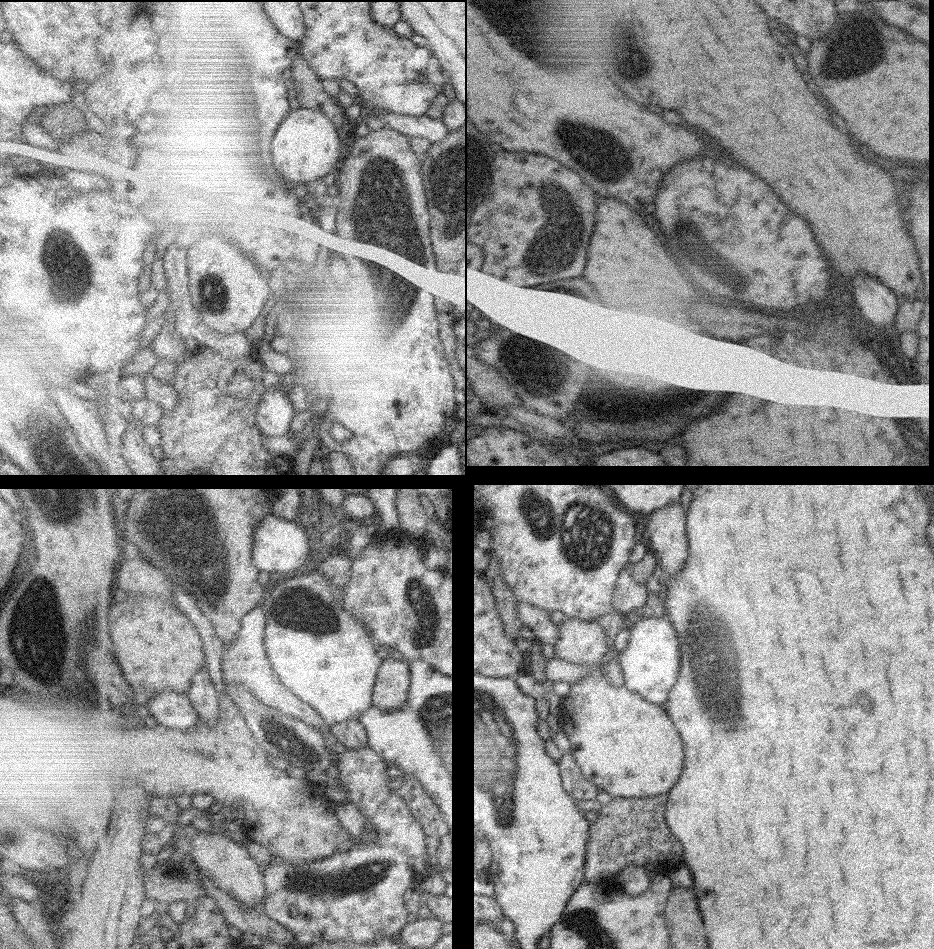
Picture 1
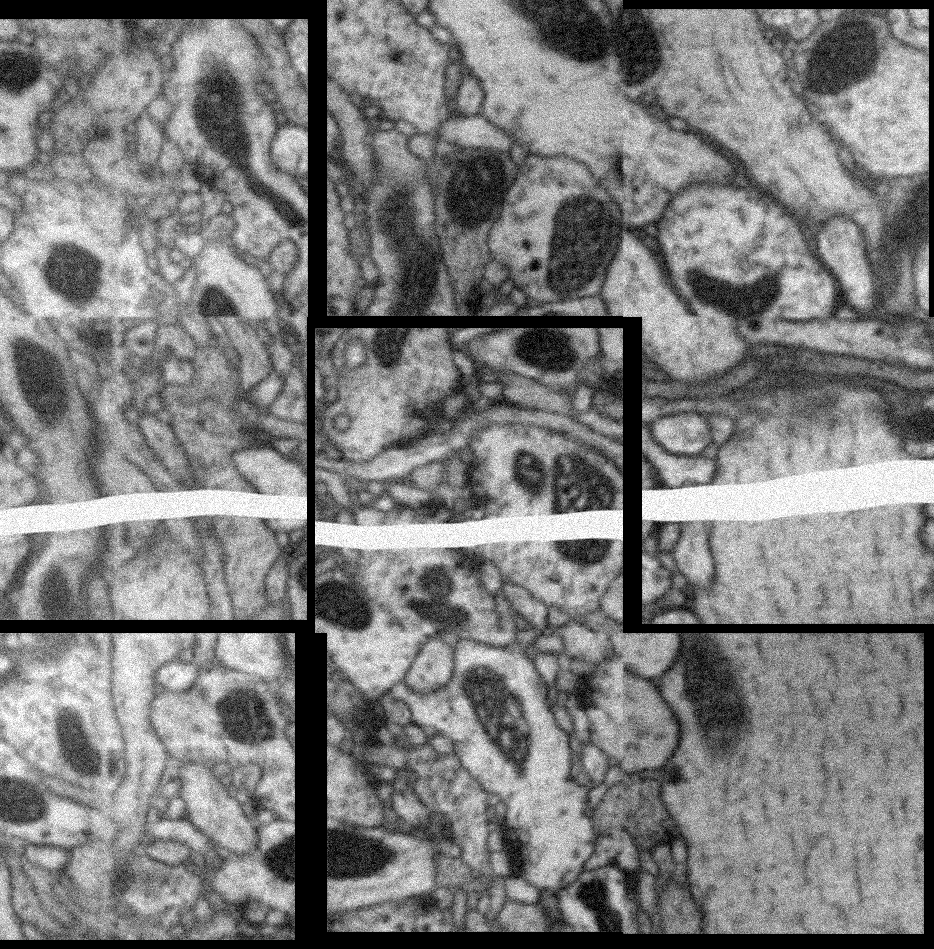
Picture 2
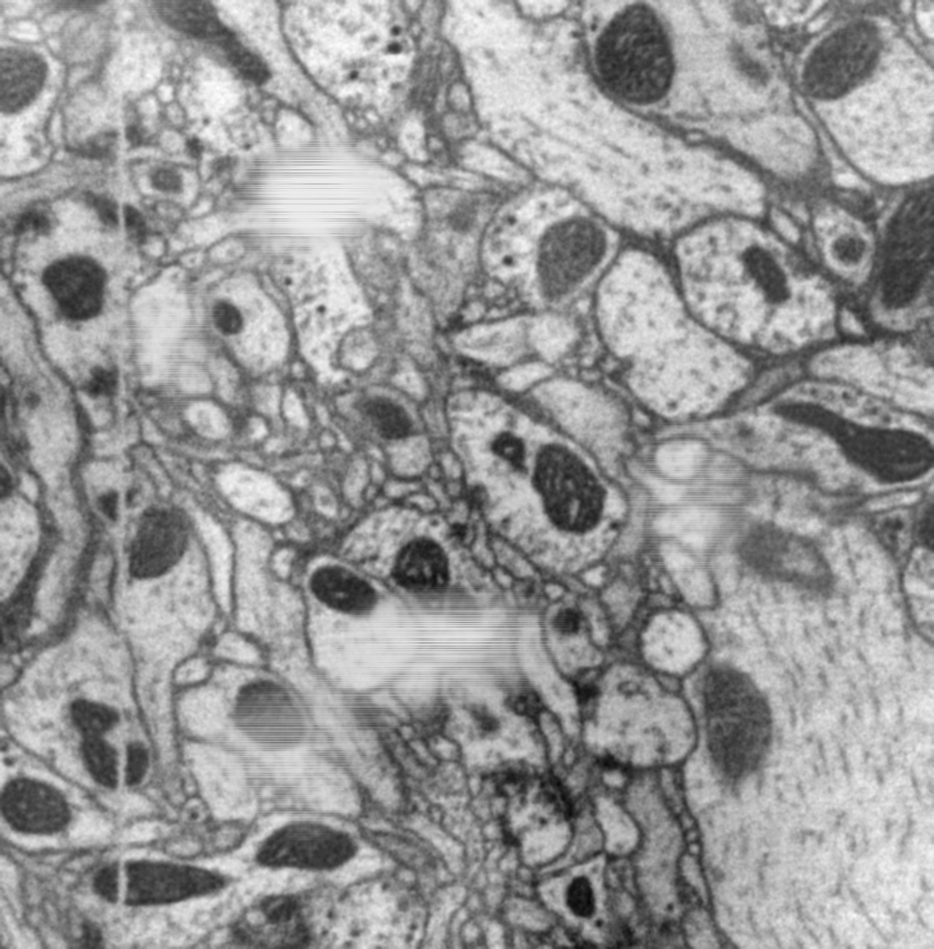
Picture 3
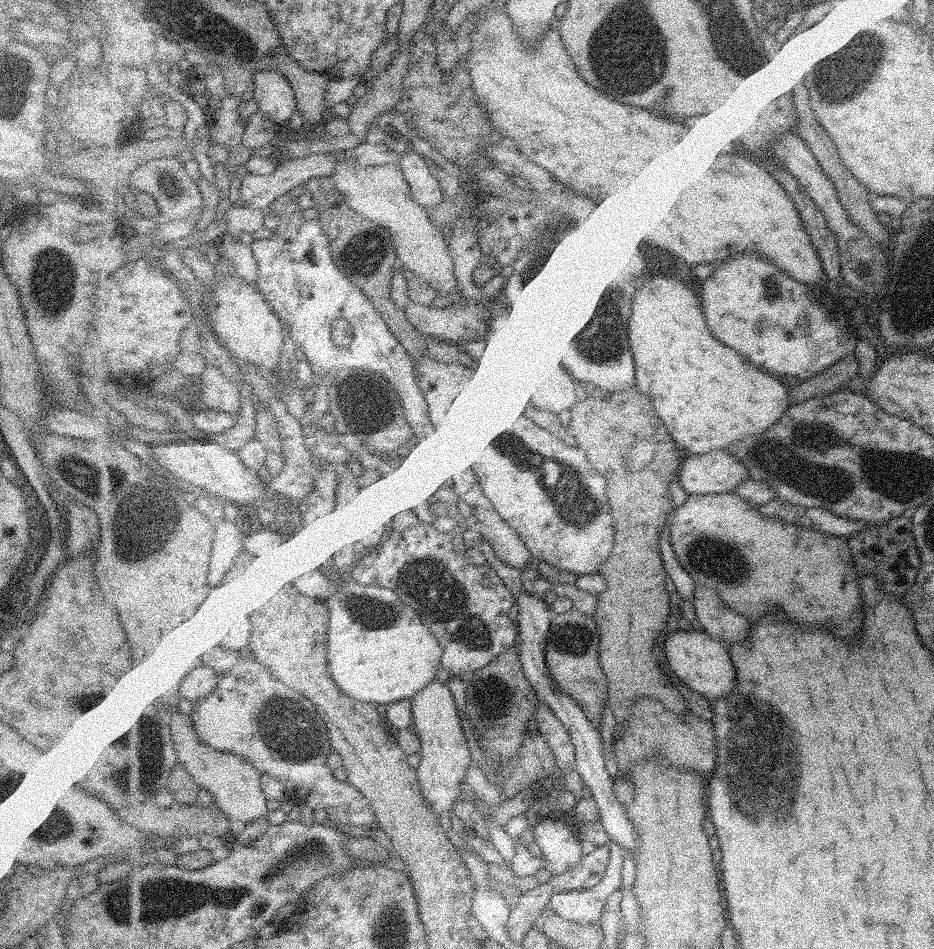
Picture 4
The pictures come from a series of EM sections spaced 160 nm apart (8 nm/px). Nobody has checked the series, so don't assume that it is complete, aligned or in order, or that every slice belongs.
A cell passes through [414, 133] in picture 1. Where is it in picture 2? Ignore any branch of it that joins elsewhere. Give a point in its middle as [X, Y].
[476, 131]

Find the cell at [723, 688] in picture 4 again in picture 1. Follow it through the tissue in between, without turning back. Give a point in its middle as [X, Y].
[651, 664]

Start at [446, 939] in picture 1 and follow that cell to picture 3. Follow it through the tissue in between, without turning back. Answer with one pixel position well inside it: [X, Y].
[517, 912]

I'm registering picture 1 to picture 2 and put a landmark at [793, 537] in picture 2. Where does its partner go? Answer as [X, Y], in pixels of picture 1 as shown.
[777, 552]

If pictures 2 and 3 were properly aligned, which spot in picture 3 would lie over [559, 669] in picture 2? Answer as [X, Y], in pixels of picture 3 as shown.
[543, 668]

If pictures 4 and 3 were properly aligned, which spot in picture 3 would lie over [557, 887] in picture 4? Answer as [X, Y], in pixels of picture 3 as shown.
[541, 870]

